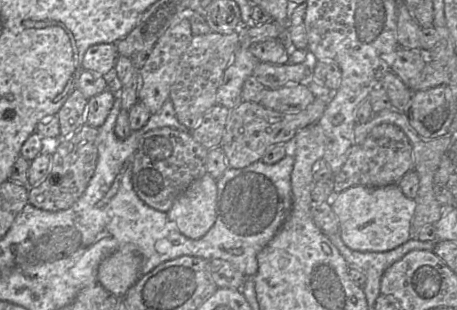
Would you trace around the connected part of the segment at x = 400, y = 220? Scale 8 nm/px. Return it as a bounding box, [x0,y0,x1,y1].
[330,185,416,253]

